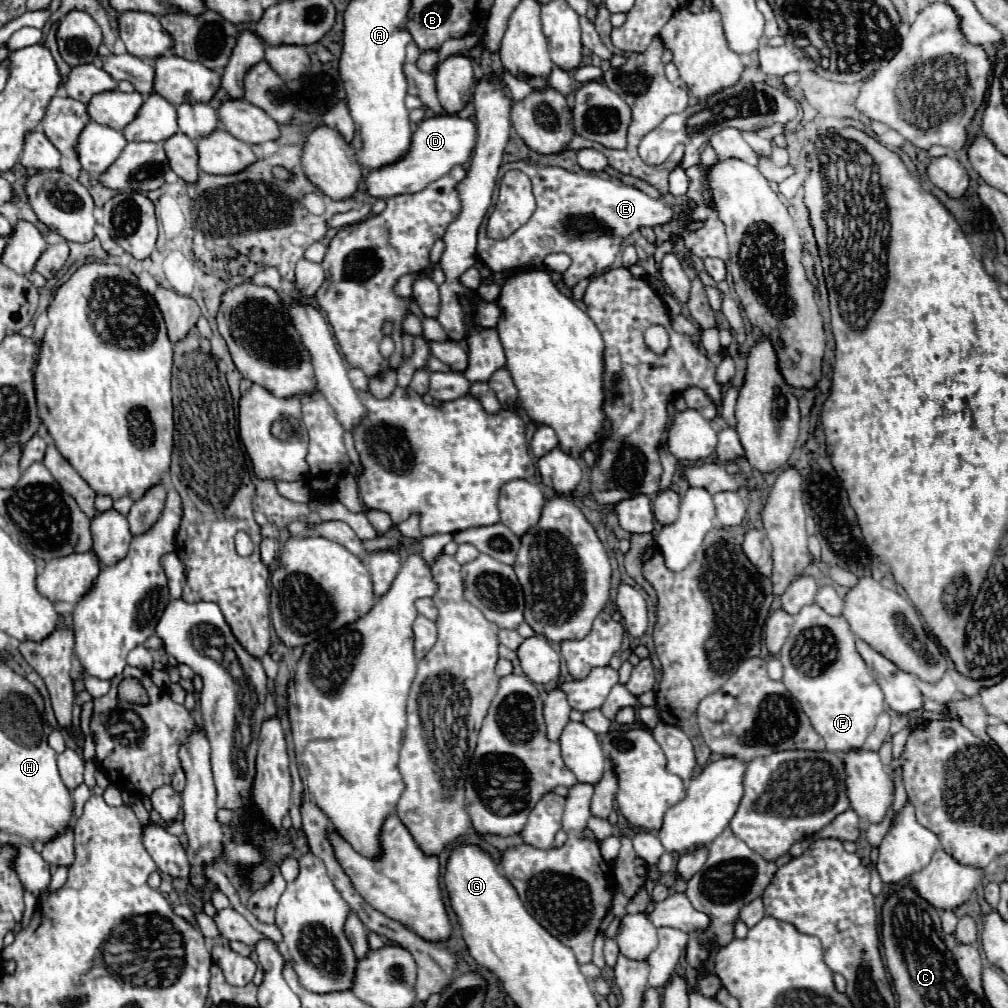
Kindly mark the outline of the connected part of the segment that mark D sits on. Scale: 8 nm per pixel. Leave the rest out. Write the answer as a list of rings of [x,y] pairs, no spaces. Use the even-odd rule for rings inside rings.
[[[438,115],[418,123],[412,133],[412,143],[408,153],[400,157],[400,161],[392,165],[382,165],[380,169],[372,169],[364,183],[366,191],[374,199],[390,199],[404,193],[418,193],[426,189],[432,181],[446,175],[454,165],[462,165],[470,159],[472,149],[476,145],[476,125],[470,119],[460,119],[456,115]]]

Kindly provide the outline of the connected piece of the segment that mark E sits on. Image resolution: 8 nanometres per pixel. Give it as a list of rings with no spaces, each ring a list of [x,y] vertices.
[[[524,161],[506,163],[499,169],[502,178],[508,169],[518,169],[526,173],[532,181],[532,191],[536,197],[536,211],[526,225],[514,231],[506,239],[490,239],[486,235],[487,220],[498,200],[499,181],[492,197],[491,207],[478,231],[478,259],[486,263],[492,271],[508,271],[518,267],[540,267],[544,257],[550,253],[566,253],[572,257],[572,265],[564,273],[564,281],[574,287],[580,279],[596,277],[604,273],[616,259],[622,239],[640,227],[666,225],[682,213],[692,213],[696,203],[692,199],[680,205],[666,205],[660,199],[652,199],[636,187],[624,185],[616,178],[602,178],[598,174],[582,174],[566,171],[562,167],[528,165]]]

